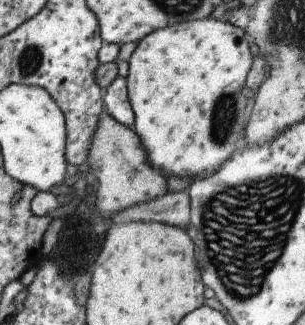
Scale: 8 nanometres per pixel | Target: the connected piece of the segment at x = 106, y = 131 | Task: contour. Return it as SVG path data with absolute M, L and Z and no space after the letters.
M104 107L97 117L84 162L89 164L88 172L92 172L98 182L94 197L96 211L101 215L112 215L168 193L164 175L149 162L146 150L134 130L120 125L105 112Z

